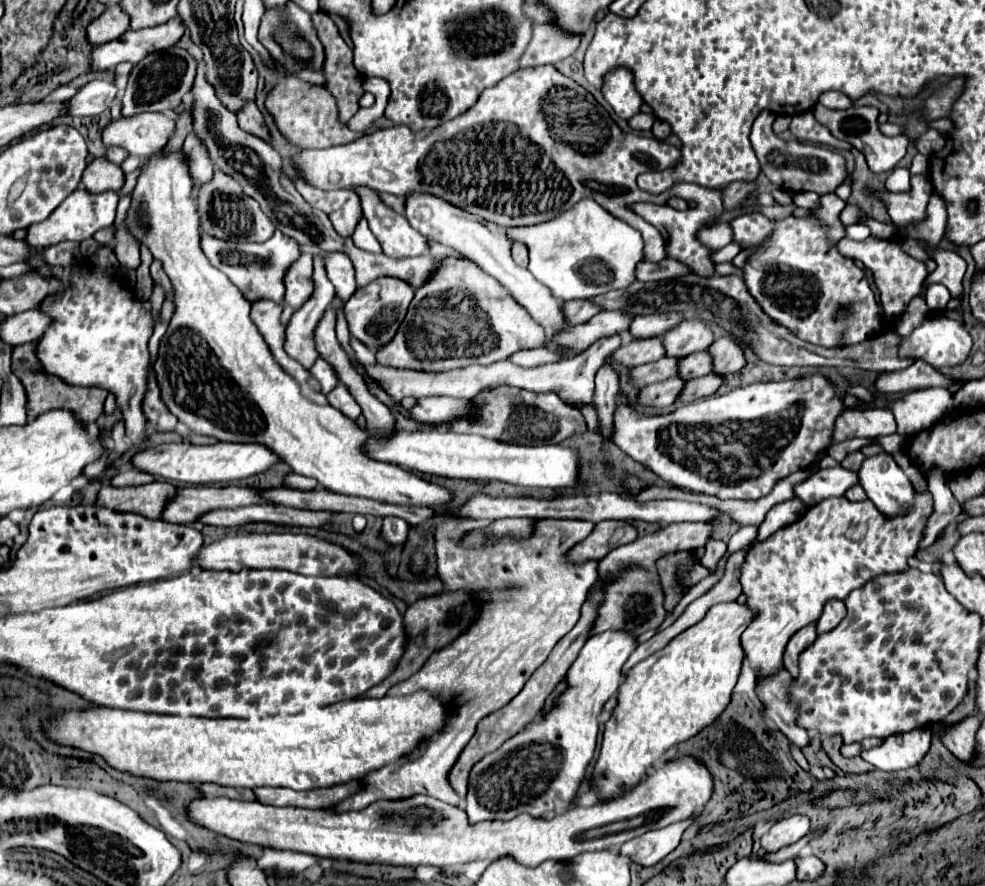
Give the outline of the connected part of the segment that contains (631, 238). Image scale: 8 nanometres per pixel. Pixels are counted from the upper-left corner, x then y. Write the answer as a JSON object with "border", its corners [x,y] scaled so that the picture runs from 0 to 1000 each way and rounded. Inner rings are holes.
{"border":[[[601,223],[589,226],[577,239],[571,239],[569,244],[564,244],[556,251],[532,255],[532,257],[514,257],[514,264],[516,264],[518,273],[532,273],[532,278],[538,284],[536,305],[569,341],[595,339],[595,336],[609,334],[609,332],[615,332],[619,327],[638,323],[640,318],[644,318],[644,302],[652,293],[652,266],[650,266],[650,262],[644,260],[642,255],[638,255],[636,251],[623,246],[621,242],[617,242]]]}

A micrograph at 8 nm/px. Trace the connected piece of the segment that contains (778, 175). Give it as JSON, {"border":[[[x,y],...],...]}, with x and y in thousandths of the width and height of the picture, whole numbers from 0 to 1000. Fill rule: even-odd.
{"border":[[[774,126],[765,135],[763,151],[761,151],[763,167],[772,181],[774,194],[780,199],[782,205],[798,214],[806,214],[806,217],[824,214],[835,221],[835,219],[847,217],[847,212],[859,203],[861,192],[859,192],[857,178],[851,172],[835,167],[835,165],[826,165],[826,163],[814,163],[810,158],[794,158],[784,149],[784,138],[786,138],[786,129]]]}

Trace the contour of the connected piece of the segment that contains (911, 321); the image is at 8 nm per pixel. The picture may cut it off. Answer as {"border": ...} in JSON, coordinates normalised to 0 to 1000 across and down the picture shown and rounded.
{"border":[[[934,333],[928,335],[914,358],[915,360],[909,363],[910,369],[908,372],[916,379],[922,379],[930,368],[933,368],[938,362],[943,352],[944,349],[939,339]]]}

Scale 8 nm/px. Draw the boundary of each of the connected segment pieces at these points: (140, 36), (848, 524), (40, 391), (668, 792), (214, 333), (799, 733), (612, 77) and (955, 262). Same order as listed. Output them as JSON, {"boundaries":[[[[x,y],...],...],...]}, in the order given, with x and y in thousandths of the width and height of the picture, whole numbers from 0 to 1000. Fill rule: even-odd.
{"boundaries":[[[[175,20],[162,29],[146,32],[146,34],[128,34],[120,45],[97,52],[91,59],[91,79],[106,81],[114,79],[122,70],[138,72],[148,61],[158,56],[169,56],[177,52],[187,38],[187,29],[183,20]]],[[[928,553],[928,558],[930,558],[928,573],[922,576],[922,580],[910,585],[899,585],[897,580],[893,580],[893,576],[883,564],[863,567],[857,560],[839,562],[832,569],[820,573],[812,587],[792,596],[776,612],[768,612],[757,623],[757,630],[751,641],[751,659],[757,673],[757,684],[765,691],[765,698],[753,716],[753,731],[761,743],[768,763],[770,761],[780,763],[794,752],[794,738],[802,718],[814,707],[828,702],[832,698],[837,682],[843,675],[857,677],[867,664],[873,664],[883,652],[922,641],[922,632],[932,621],[934,609],[938,607],[940,589],[948,578],[944,553],[940,555]]],[[[37,386],[32,388],[22,388],[22,391],[16,391],[14,393],[14,400],[12,400],[12,420],[20,427],[20,431],[24,433],[26,438],[26,445],[28,445],[28,474],[35,474],[37,470],[49,465],[49,463],[55,463],[55,460],[69,460],[73,463],[85,479],[91,479],[95,476],[104,463],[106,463],[106,451],[110,447],[108,440],[102,440],[102,438],[85,438],[85,436],[73,436],[53,422],[47,422],[43,418],[43,409],[39,406],[37,402]]],[[[701,851],[676,858],[638,896],[601,912],[579,912],[560,926],[528,919],[520,926],[477,930],[469,912],[451,907],[430,896],[420,896],[406,903],[382,903],[372,912],[357,916],[337,916],[333,912],[313,914],[298,910],[284,912],[264,907],[262,903],[248,905],[234,901],[201,901],[191,910],[191,916],[199,930],[205,930],[231,946],[329,968],[409,979],[439,975],[445,980],[455,980],[479,971],[506,971],[510,966],[522,966],[532,977],[546,977],[552,971],[577,971],[589,962],[631,955],[634,950],[658,937],[674,935],[713,916],[723,898],[725,878],[721,869],[717,869],[715,860],[709,858],[711,856]],[[666,914],[672,919],[662,923],[662,916]]],[[[164,167],[150,176],[148,185],[144,187],[134,214],[130,246],[126,246],[126,253],[136,269],[150,278],[154,289],[164,296],[164,302],[177,323],[177,357],[166,381],[162,384],[160,404],[156,409],[164,451],[173,465],[183,474],[183,479],[195,485],[195,490],[211,490],[227,499],[268,501],[278,508],[298,533],[321,540],[325,549],[333,553],[392,569],[428,571],[443,578],[453,578],[461,562],[459,553],[443,544],[435,544],[408,526],[374,517],[374,512],[370,512],[370,499],[374,499],[372,485],[368,485],[359,474],[349,472],[349,467],[345,467],[345,463],[339,458],[323,458],[305,445],[303,431],[292,424],[276,404],[272,388],[268,386],[260,366],[256,366],[254,341],[229,314],[229,309],[211,296],[209,287],[203,282],[203,251],[195,214],[197,203],[193,199],[189,174],[185,169],[169,172]]],[[[792,754],[788,761],[784,761],[784,765],[776,765],[776,770],[772,770],[772,765],[768,767],[768,788],[772,795],[772,804],[778,813],[780,819],[790,822],[794,828],[798,828],[798,833],[808,840],[808,842],[818,842],[820,840],[820,828],[816,822],[808,819],[808,799],[800,792],[798,786],[798,777],[800,777],[800,767],[804,763],[800,761],[798,754]]],[[[634,77],[621,79],[613,88],[611,106],[615,115],[623,122],[623,126],[634,135],[640,135],[652,122],[652,111],[646,106],[642,97],[642,84]]],[[[932,271],[934,278],[940,282],[940,287],[950,296],[950,305],[940,312],[938,322],[946,318],[958,321],[969,336],[977,334],[977,312],[981,307],[981,296],[977,289],[973,289],[969,282],[958,282],[954,278],[944,278],[940,271]]]]}

